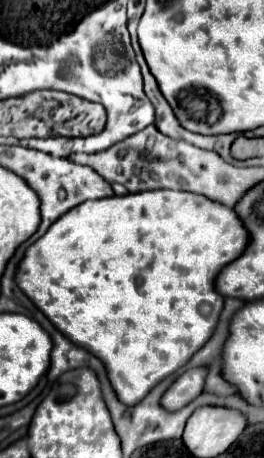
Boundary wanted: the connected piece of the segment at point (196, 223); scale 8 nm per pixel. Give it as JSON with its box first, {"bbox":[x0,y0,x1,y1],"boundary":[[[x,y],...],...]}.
{"bbox":[16,190,248,406],"boundary":[[[148,190],[148,192],[138,192],[138,194],[126,194],[126,196],[112,196],[104,200],[88,200],[82,202],[80,206],[68,210],[64,216],[60,216],[48,232],[38,238],[28,250],[24,252],[24,258],[18,264],[16,270],[16,284],[18,288],[36,304],[36,308],[66,336],[70,338],[76,346],[88,350],[90,354],[96,354],[108,370],[108,380],[112,382],[114,392],[118,394],[120,402],[126,406],[138,404],[158,382],[162,382],[166,376],[182,368],[196,350],[200,350],[206,340],[212,336],[212,330],[218,322],[220,310],[224,306],[224,298],[214,290],[214,280],[218,272],[232,260],[236,260],[244,246],[248,242],[248,234],[240,222],[240,218],[234,214],[232,208],[220,206],[214,200],[208,200],[200,194],[192,192],[174,192],[174,190]]]}

